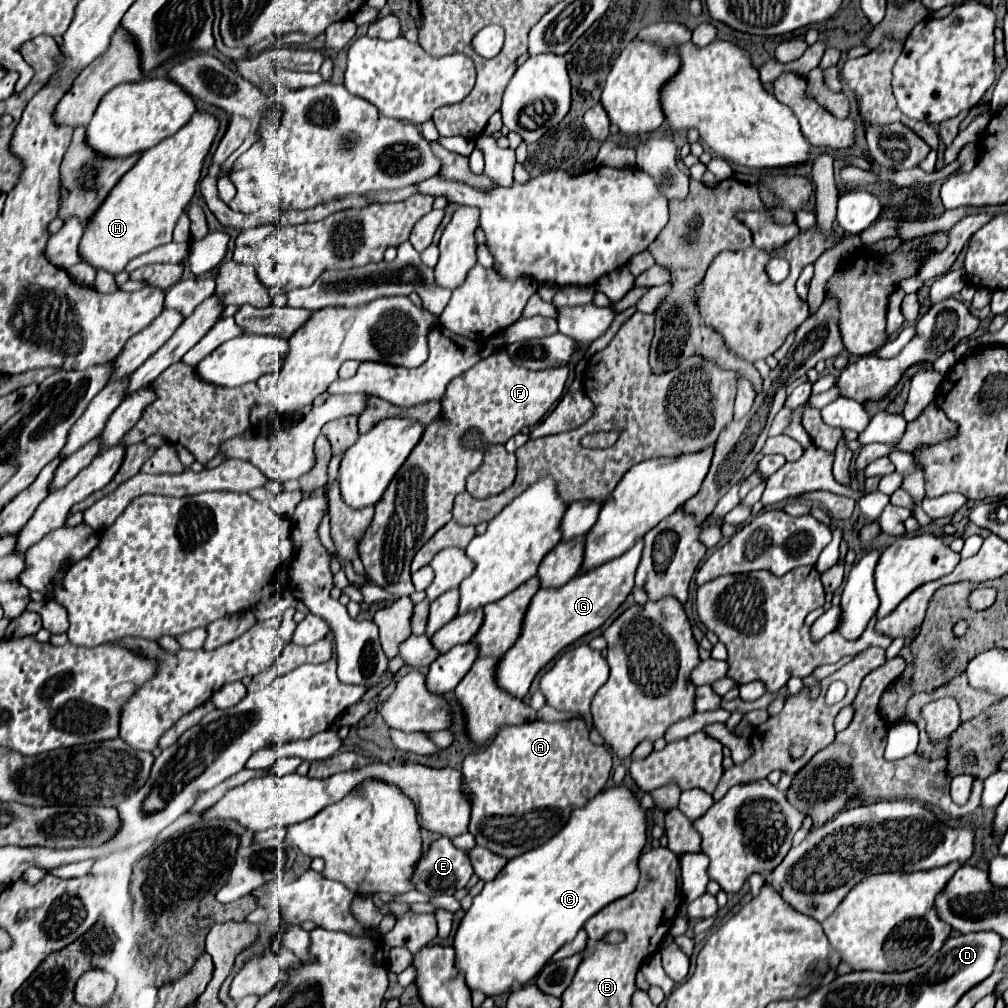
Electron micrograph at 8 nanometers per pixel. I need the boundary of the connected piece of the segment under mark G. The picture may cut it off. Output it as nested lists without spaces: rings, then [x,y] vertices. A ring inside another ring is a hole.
[[[636,540],[636,544],[624,552],[622,556],[590,570],[584,574],[574,576],[570,582],[566,582],[560,588],[540,588],[522,622],[522,632],[514,646],[504,652],[498,658],[496,664],[496,684],[508,692],[510,696],[524,698],[528,694],[528,688],[534,680],[534,676],[568,644],[578,640],[580,636],[600,628],[610,614],[626,600],[626,596],[632,592],[634,586],[634,572],[638,566],[642,554],[642,540]]]

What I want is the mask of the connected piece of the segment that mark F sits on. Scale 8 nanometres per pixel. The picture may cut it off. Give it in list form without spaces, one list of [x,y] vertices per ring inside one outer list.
[[[504,350],[480,360],[476,366],[466,370],[462,376],[456,376],[448,388],[446,396],[442,400],[442,418],[434,420],[422,434],[416,448],[410,452],[408,460],[404,462],[404,468],[396,472],[392,484],[388,486],[388,492],[380,498],[376,504],[376,514],[366,530],[362,542],[360,542],[360,560],[370,576],[370,580],[378,586],[382,586],[386,592],[390,592],[394,598],[410,596],[414,592],[414,584],[410,578],[410,562],[414,554],[422,548],[422,544],[429,540],[446,522],[452,518],[452,502],[456,494],[466,492],[466,478],[476,472],[482,466],[482,452],[478,448],[462,448],[460,446],[460,434],[464,434],[468,428],[478,428],[488,442],[506,442],[514,434],[518,434],[524,426],[538,424],[544,414],[552,408],[552,404],[562,396],[564,384],[568,378],[568,368],[546,368],[546,370],[526,370],[520,366],[514,366]]]

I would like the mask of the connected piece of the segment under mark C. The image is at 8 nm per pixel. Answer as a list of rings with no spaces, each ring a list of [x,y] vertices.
[[[614,786],[614,788],[610,788],[610,790],[602,790],[602,792],[600,792],[594,800],[590,800],[584,808],[576,808],[576,810],[572,812],[568,824],[566,824],[552,840],[548,840],[544,846],[538,846],[538,848],[534,848],[532,852],[524,852],[524,854],[520,854],[520,856],[508,860],[506,866],[504,866],[504,868],[500,870],[500,874],[496,876],[496,880],[486,882],[484,888],[482,888],[482,892],[480,892],[478,896],[474,896],[474,902],[472,902],[470,910],[466,910],[466,914],[464,914],[462,922],[458,924],[456,934],[454,934],[454,944],[452,944],[452,946],[454,946],[454,950],[456,950],[456,968],[458,968],[458,972],[464,976],[468,988],[470,988],[470,990],[480,990],[480,992],[484,992],[486,996],[498,996],[498,994],[504,994],[504,992],[512,990],[514,984],[516,984],[516,980],[518,980],[518,986],[524,986],[526,982],[530,982],[532,978],[536,978],[536,976],[540,974],[540,970],[544,968],[544,964],[554,956],[554,952],[560,950],[566,942],[570,942],[570,940],[576,936],[576,932],[578,932],[596,912],[600,912],[600,910],[602,910],[604,906],[608,906],[610,902],[614,902],[614,900],[618,900],[618,898],[630,894],[630,892],[636,888],[636,884],[638,884],[638,856],[640,856],[644,844],[646,844],[646,814],[644,814],[644,810],[640,808],[638,800],[632,796],[632,792],[630,792],[628,788],[624,788],[624,786]]]

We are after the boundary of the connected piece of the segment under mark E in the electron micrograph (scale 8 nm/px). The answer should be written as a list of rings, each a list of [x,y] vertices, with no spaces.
[[[438,838],[430,844],[430,848],[420,856],[416,862],[414,874],[412,874],[412,884],[418,892],[428,894],[428,896],[440,896],[440,894],[454,894],[454,890],[464,888],[470,876],[474,874],[472,864],[466,856],[464,850],[458,850],[450,838]]]

